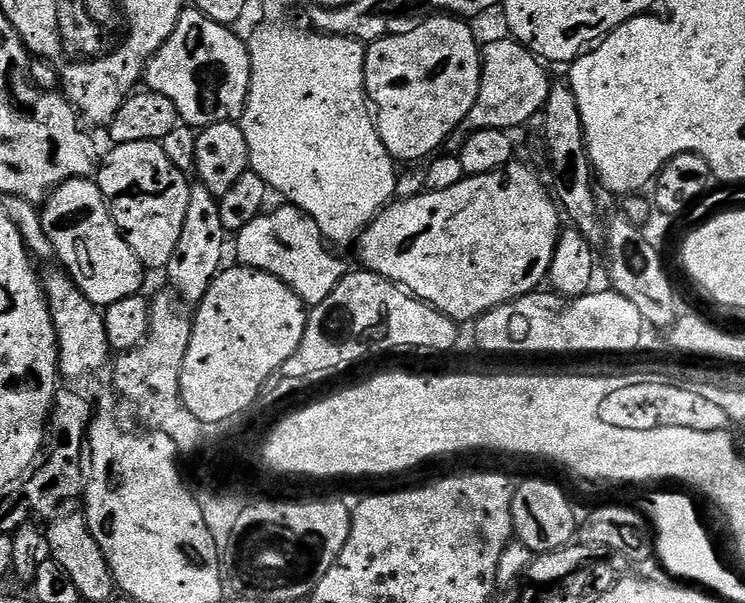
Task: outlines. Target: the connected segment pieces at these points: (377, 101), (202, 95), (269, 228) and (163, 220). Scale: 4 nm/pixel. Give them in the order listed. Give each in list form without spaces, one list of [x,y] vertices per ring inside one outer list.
[[[429,16],[406,34],[387,36],[367,45],[364,53],[364,87],[369,101],[374,105],[376,129],[393,160],[420,160],[423,156],[431,157],[439,153],[447,145],[449,134],[457,131],[463,125],[466,114],[470,114],[470,106],[474,106],[474,98],[478,98],[482,78],[482,44],[476,41],[468,24],[471,23],[458,16]]]
[[[189,6],[180,16],[180,21],[176,23],[176,29],[170,34],[170,38],[152,55],[148,67],[144,69],[143,83],[151,91],[170,98],[181,121],[189,124],[191,128],[199,130],[227,120],[236,122],[244,115],[252,67],[245,37],[235,36],[232,32],[235,31],[229,25],[214,22],[203,16],[198,9]]]
[[[289,204],[261,216],[235,235],[236,258],[241,267],[260,269],[286,282],[301,301],[316,307],[333,293],[338,282],[347,275],[348,266],[331,256],[318,224],[300,208]]]
[[[126,142],[117,144],[111,149],[108,157],[103,157],[94,179],[102,190],[104,200],[112,211],[112,221],[124,233],[130,250],[144,265],[145,269],[167,269],[170,254],[174,254],[174,246],[178,246],[178,238],[182,238],[182,222],[186,222],[186,206],[190,206],[190,180],[170,158],[166,158],[166,150],[160,142]]]

